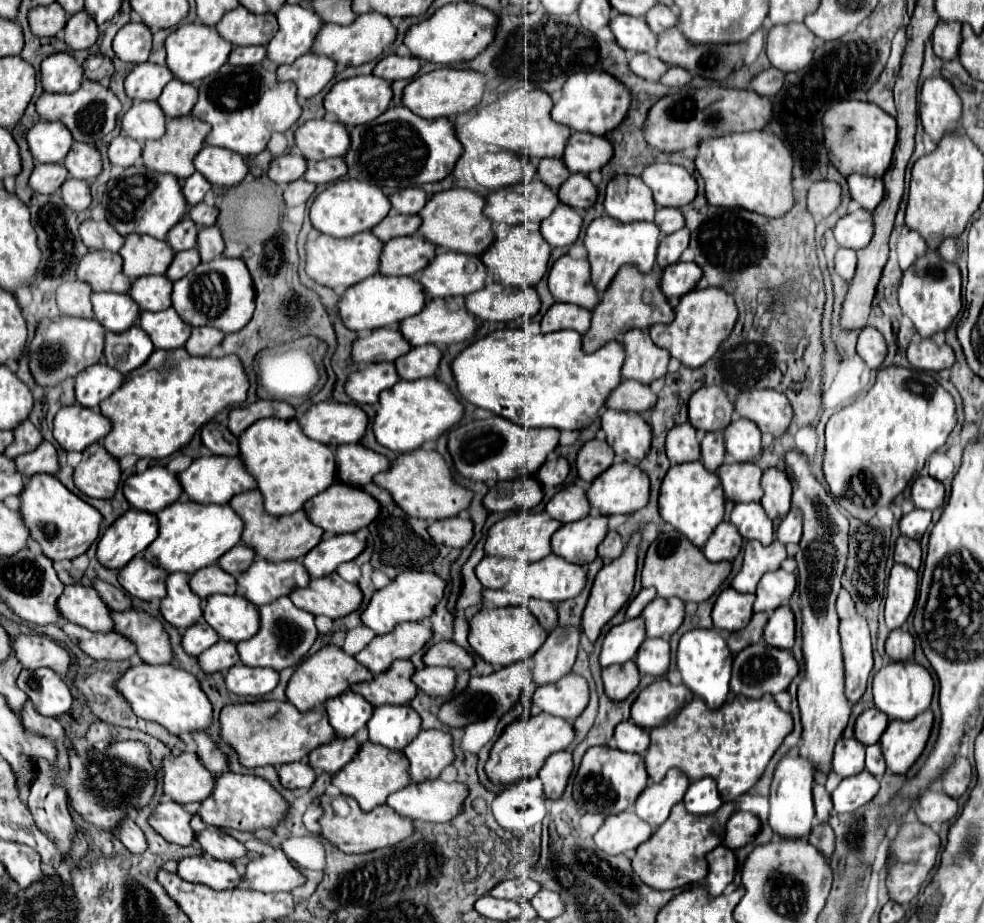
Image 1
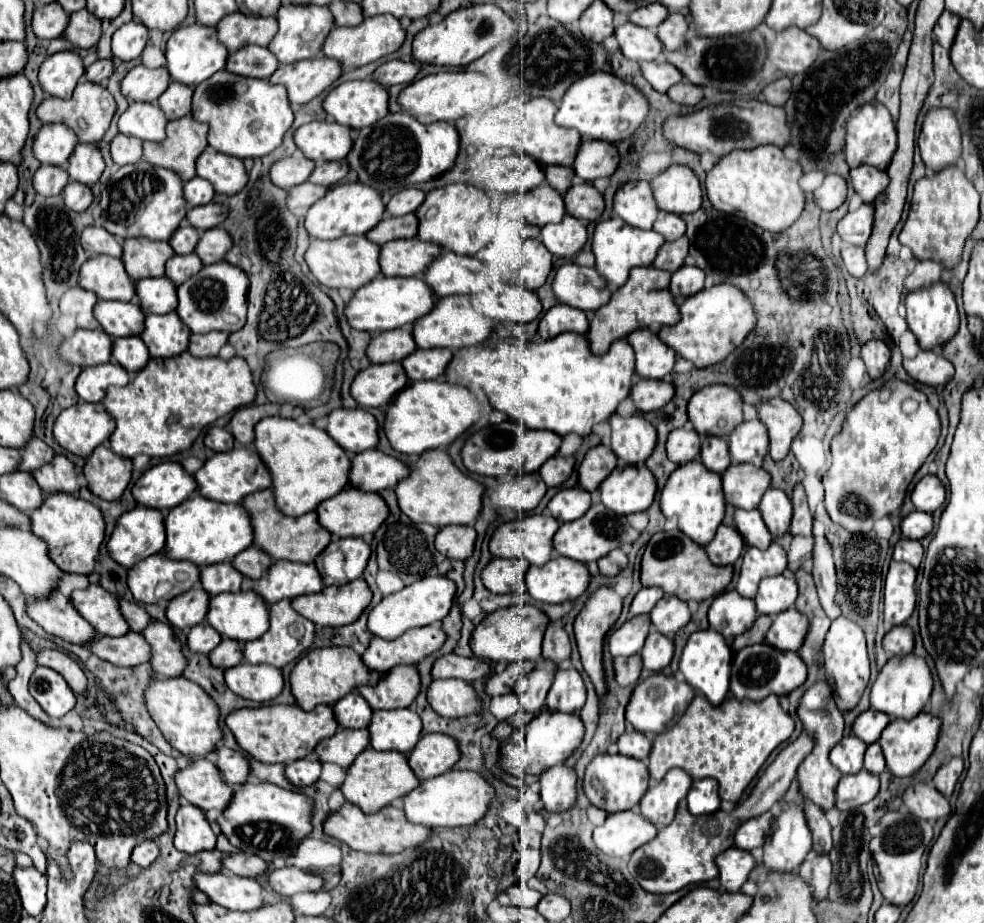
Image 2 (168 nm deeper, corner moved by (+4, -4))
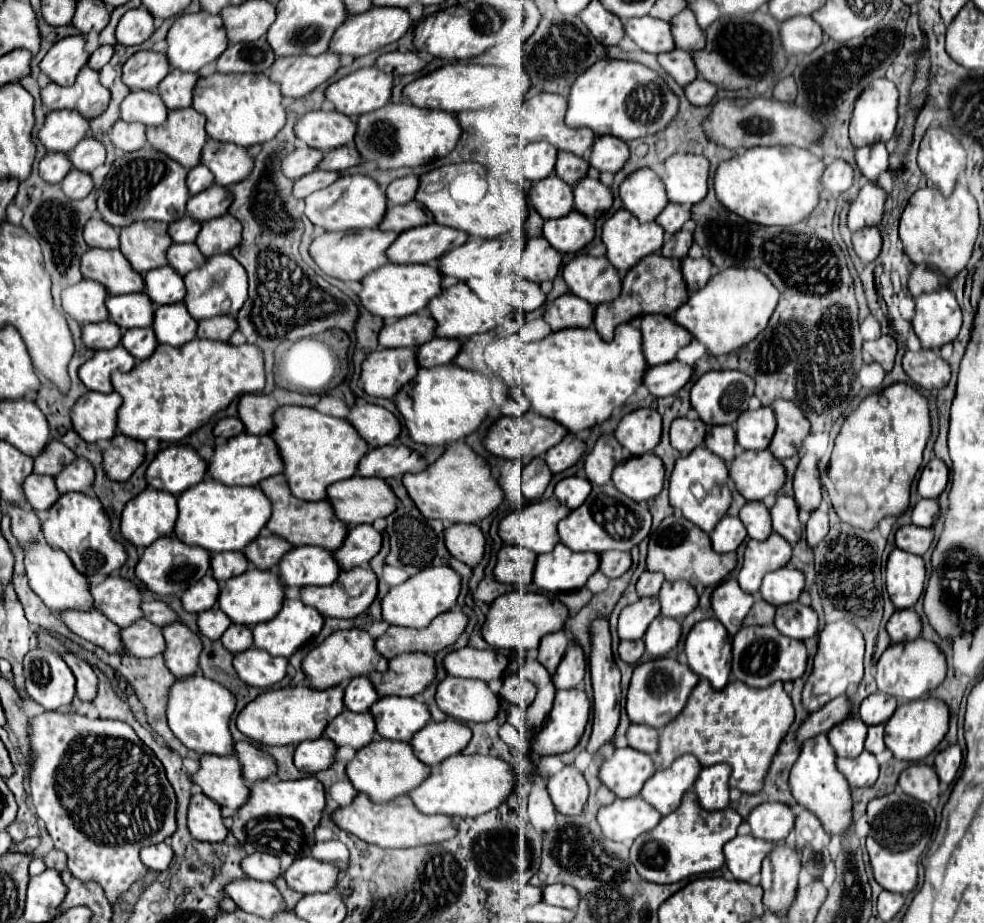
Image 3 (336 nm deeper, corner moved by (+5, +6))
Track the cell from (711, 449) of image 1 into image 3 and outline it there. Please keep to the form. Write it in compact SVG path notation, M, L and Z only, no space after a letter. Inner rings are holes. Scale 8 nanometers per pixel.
M711 426L705 436L705 446L725 462L735 458L735 430L733 426Z

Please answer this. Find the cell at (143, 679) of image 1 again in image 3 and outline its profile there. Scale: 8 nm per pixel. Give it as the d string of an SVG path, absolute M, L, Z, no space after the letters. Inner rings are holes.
M201 672L177 680L171 686L167 700L167 720L171 732L189 748L199 754L233 754L233 738L229 732L229 718L235 710L235 696L219 686L217 682L205 678Z

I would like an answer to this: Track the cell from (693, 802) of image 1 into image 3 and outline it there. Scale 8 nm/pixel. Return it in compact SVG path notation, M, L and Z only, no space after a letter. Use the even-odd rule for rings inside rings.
M713 764L701 770L693 786L701 808L723 810L729 806L729 784L727 784L729 774L731 768L727 764Z

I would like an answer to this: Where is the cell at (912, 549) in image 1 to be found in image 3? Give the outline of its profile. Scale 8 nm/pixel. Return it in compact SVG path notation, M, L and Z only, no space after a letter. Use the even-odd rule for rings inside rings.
M903 526L895 534L895 544L901 550L907 550L911 554L923 556L933 542L931 528L919 528L919 526Z

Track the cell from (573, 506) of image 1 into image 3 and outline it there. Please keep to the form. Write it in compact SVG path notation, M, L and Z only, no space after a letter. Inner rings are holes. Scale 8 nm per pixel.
M579 476L565 478L555 486L555 498L559 498L561 504L567 506L569 510L575 510L577 506L581 506L587 500L589 492L591 492L591 482Z

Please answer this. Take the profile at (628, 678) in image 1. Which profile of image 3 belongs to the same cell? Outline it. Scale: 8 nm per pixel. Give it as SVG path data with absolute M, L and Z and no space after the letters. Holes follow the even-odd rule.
M623 640L623 642L619 644L619 656L621 656L621 660L627 662L627 664L637 664L639 658L643 656L643 652L645 652L643 640L633 640L633 642Z

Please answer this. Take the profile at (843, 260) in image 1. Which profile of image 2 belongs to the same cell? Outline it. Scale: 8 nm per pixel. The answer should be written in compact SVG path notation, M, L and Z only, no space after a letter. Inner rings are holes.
M846 246L842 248L842 260L844 260L844 266L846 270L860 278L868 272L868 264L866 264L866 256L864 256L864 248L860 246Z

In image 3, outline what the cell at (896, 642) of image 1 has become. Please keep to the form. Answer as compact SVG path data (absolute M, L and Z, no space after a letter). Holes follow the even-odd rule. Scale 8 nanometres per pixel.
M911 608L895 610L887 622L887 632L895 644L903 640L915 640L921 634L921 618Z

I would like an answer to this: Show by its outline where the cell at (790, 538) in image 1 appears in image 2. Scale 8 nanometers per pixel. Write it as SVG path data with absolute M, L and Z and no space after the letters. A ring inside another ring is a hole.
M802 484L794 486L792 504L794 504L794 518L792 518L792 524L790 524L790 534L810 536L812 534L812 512L808 508L806 492L804 492Z

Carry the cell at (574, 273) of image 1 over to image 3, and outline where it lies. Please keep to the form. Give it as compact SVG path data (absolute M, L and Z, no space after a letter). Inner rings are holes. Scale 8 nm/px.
M575 256L565 264L563 280L575 296L593 306L611 302L621 292L621 278L605 256Z

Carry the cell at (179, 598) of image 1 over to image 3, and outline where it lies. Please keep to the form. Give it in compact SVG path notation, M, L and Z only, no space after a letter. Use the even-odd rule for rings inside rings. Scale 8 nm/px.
M207 574L207 576L203 576L203 580L195 582L191 588L187 588L187 592L183 592L183 596L181 596L183 610L193 612L193 614L209 610L217 602L217 594L219 594L219 584L215 582L215 578L211 574Z

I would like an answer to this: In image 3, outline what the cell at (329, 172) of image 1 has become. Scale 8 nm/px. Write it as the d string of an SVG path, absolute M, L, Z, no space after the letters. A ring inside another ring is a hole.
M341 146L335 150L325 152L323 160L319 162L319 170L335 170L335 172L343 172L355 164L361 162L359 152L355 150L355 146Z

